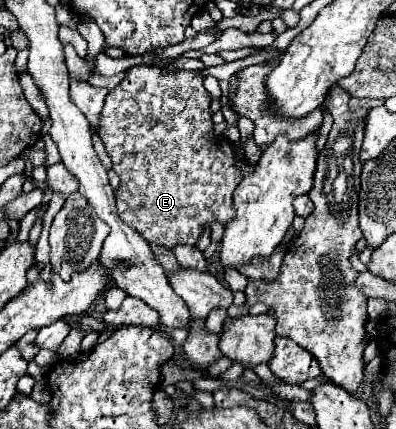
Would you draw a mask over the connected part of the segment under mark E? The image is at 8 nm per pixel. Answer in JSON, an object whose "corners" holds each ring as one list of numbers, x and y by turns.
{"corners":[[152,65,128,69,126,79,106,97,98,135,112,157,114,171,120,175,120,189,116,191,118,215,148,243,156,241,168,249,176,245,194,247,202,231,212,227,212,221,220,221,226,227,236,217,232,193,244,175,236,165,234,143,214,133,210,93,204,89,200,73,184,69,176,73,164,73,164,69]]}

